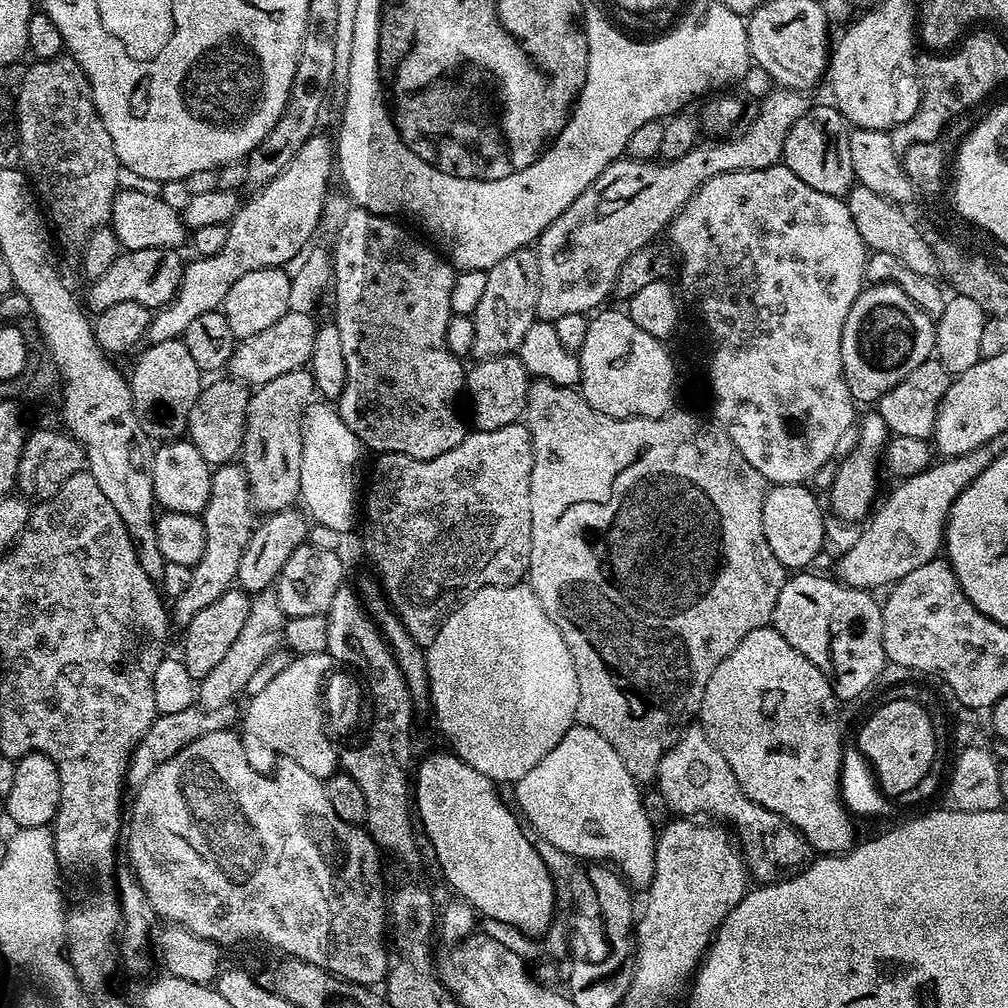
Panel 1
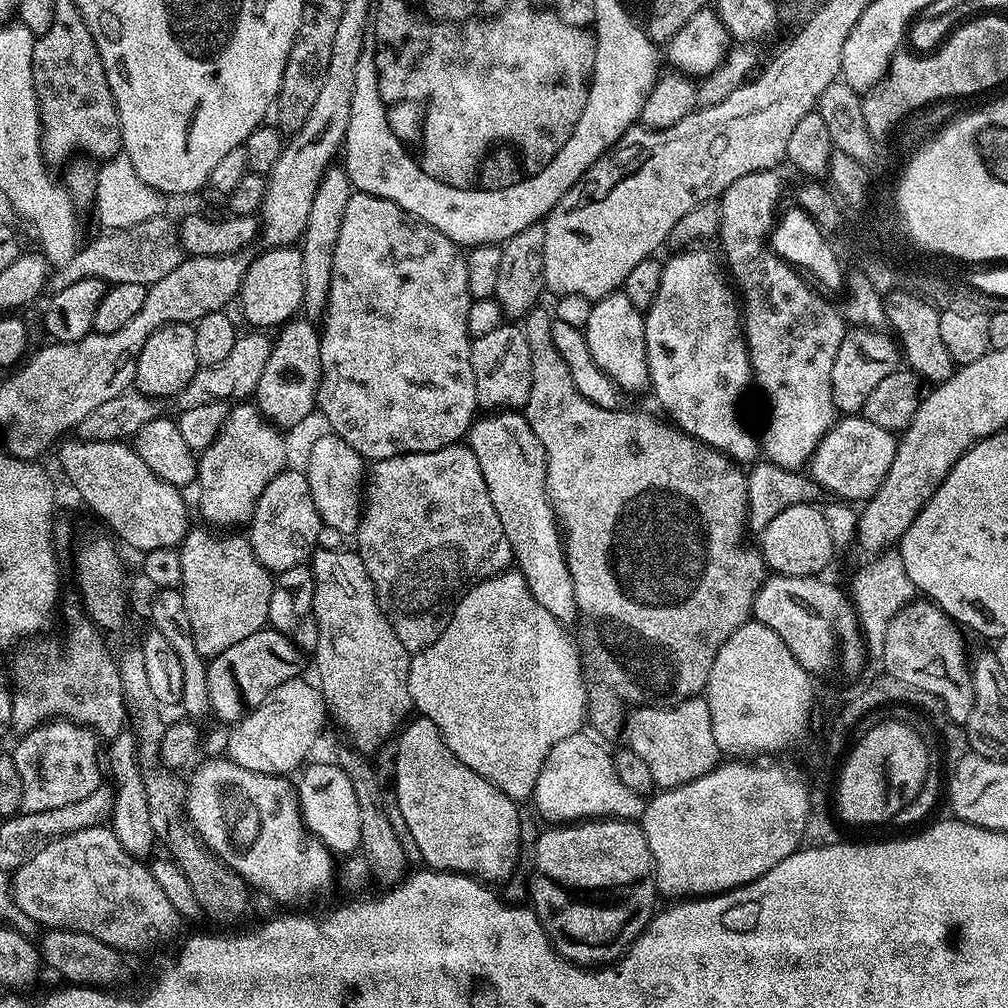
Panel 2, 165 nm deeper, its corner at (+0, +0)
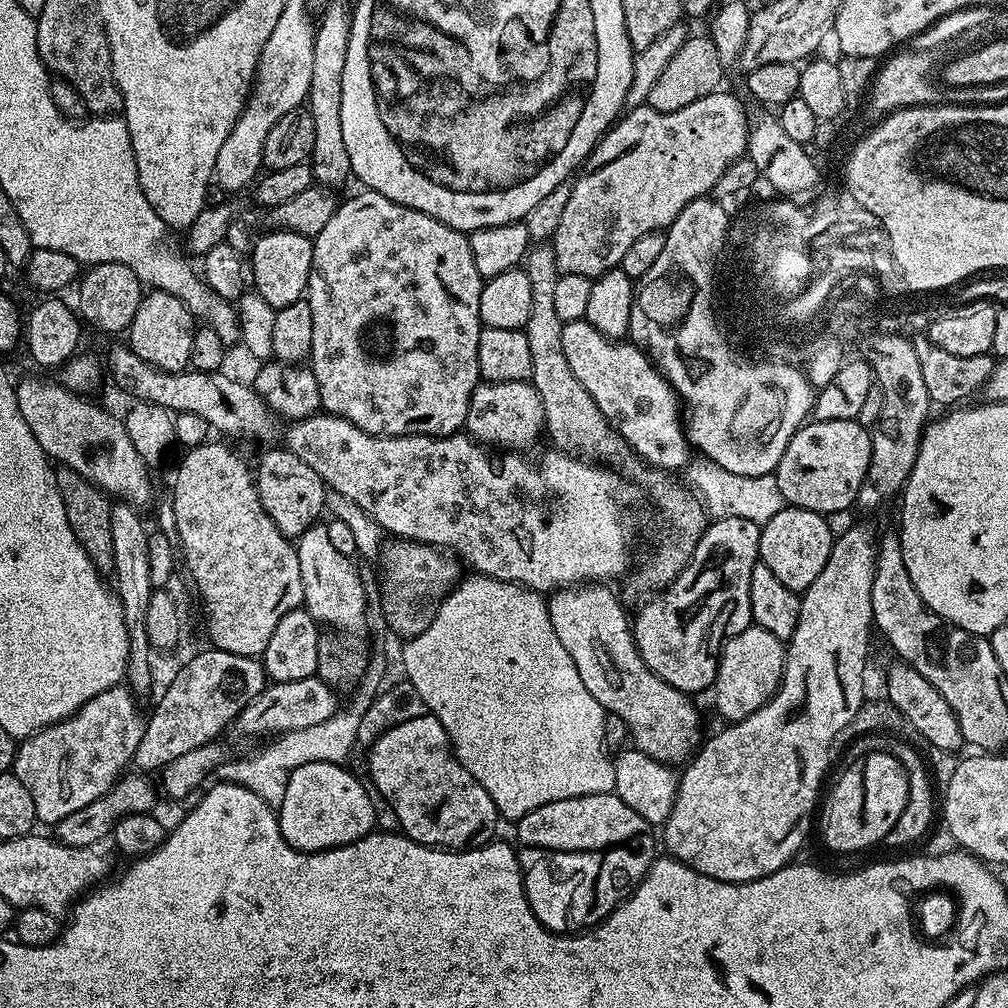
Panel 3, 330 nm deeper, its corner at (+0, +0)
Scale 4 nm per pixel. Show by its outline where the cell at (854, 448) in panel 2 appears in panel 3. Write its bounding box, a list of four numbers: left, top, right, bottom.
[774,419,871,514]

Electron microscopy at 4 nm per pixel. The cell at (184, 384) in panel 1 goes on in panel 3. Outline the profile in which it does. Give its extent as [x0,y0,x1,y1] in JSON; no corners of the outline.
[126,290,195,372]

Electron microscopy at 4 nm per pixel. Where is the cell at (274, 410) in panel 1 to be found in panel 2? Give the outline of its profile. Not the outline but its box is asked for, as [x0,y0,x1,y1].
[254,318,320,430]

